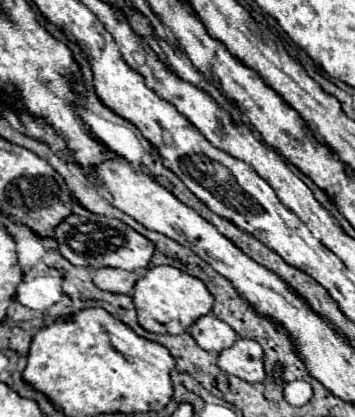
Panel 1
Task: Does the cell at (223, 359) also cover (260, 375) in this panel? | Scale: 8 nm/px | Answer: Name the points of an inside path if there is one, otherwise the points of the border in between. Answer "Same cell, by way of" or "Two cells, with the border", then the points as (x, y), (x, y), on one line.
Same cell, by way of (257, 366)

